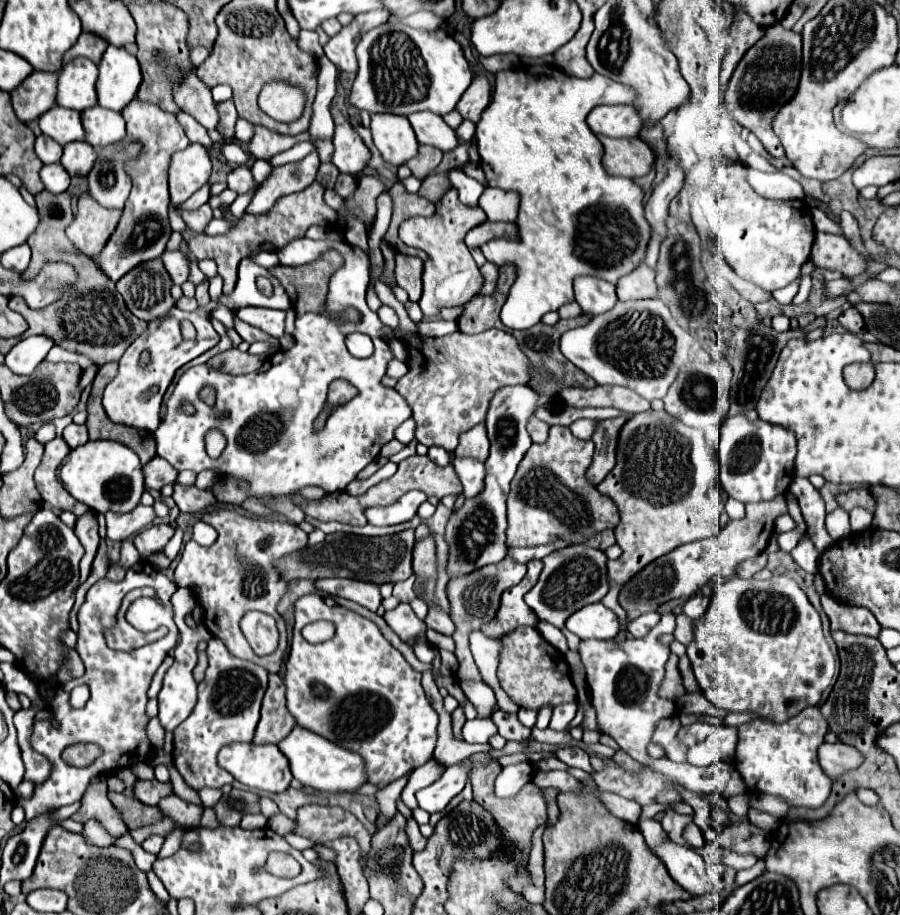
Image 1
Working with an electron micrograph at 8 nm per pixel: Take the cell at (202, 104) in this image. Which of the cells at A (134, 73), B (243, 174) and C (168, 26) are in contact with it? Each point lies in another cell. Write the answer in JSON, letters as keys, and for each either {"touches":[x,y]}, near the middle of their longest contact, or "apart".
{"A":"apart","B":"apart","C":{"touches":[174,90]}}

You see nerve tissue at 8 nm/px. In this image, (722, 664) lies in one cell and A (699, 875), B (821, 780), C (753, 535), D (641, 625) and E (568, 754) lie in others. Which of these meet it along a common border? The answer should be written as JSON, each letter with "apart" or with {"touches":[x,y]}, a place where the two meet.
{"A":"apart","B":{"touches":[787,719]},"C":{"touches":[727,578]},"D":"apart","E":"apart"}

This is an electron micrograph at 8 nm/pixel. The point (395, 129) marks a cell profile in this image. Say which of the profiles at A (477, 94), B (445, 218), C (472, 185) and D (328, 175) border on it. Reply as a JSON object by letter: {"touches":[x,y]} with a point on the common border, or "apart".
{"A":"apart","B":"apart","C":"apart","D":"apart"}

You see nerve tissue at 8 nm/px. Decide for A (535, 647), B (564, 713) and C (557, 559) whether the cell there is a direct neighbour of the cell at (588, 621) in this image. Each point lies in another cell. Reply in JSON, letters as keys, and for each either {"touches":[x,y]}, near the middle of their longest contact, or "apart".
{"A":"apart","B":"apart","C":{"touches":[579,609]}}

